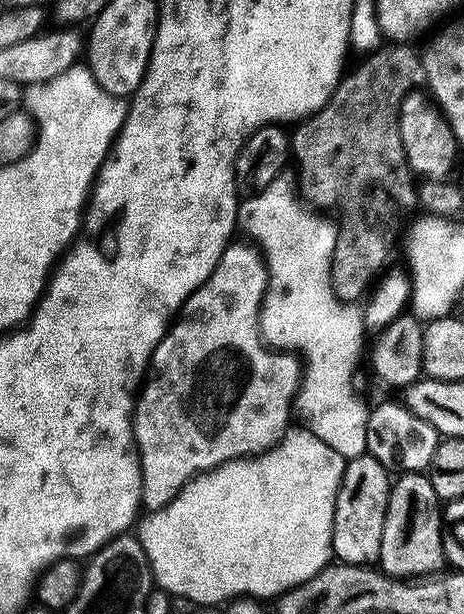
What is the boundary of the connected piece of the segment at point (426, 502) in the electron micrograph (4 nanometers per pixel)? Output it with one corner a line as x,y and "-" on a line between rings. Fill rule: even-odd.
399,473
394,478
385,511
385,531
381,531
378,564
384,573
391,577
423,579
438,574
444,568
445,521
439,518
439,508
441,502
433,491
430,476
423,473

